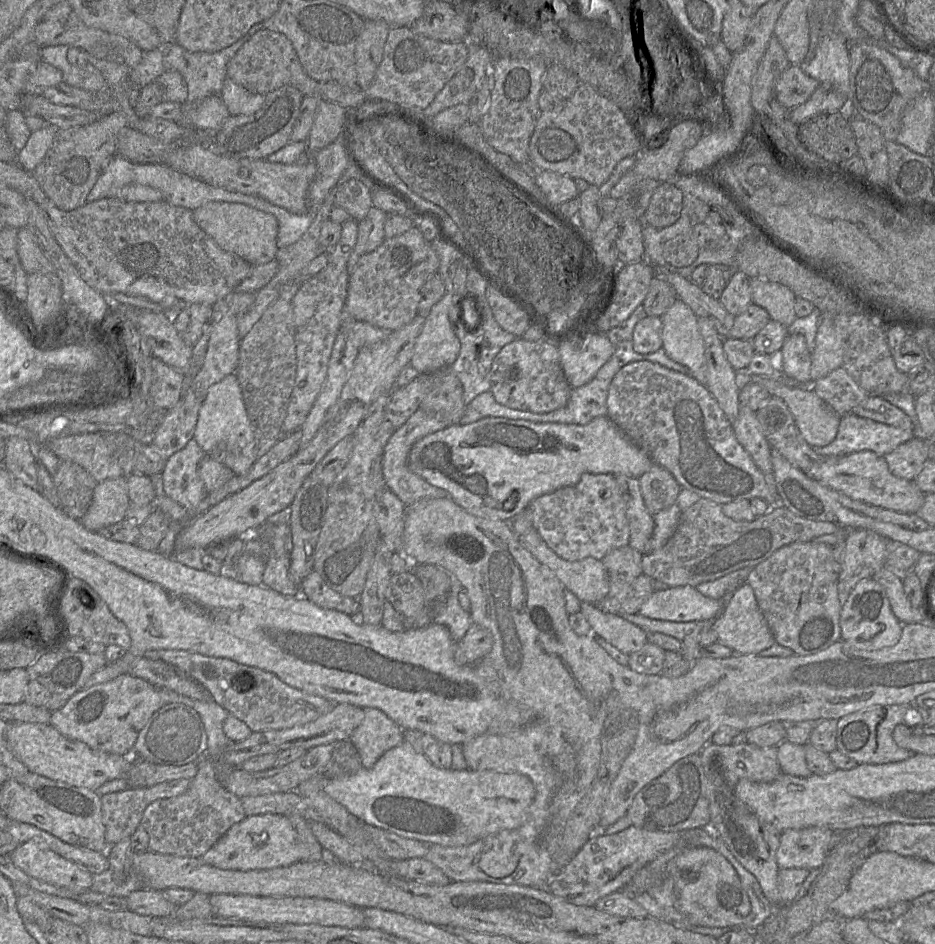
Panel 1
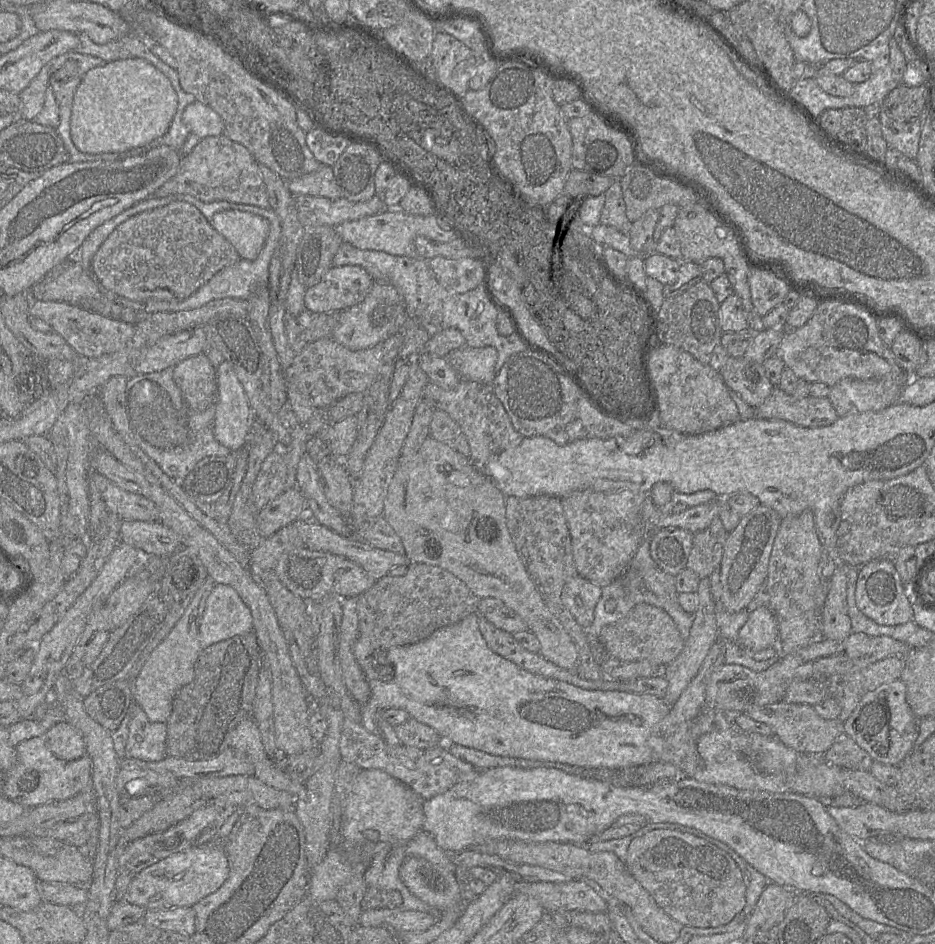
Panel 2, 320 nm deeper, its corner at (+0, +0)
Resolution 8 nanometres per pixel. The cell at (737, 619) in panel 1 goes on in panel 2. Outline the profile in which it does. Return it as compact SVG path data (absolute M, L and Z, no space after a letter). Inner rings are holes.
M759 607L749 614L739 630L738 644L754 653L779 644L779 628L776 617L769 607Z

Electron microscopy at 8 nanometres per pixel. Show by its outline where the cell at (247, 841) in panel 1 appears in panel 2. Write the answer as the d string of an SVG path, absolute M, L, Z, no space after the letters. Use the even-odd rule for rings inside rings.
M216 837L206 844L178 852L147 867L133 878L126 900L147 910L193 907L204 897L217 891L228 878L225 841L226 839Z

